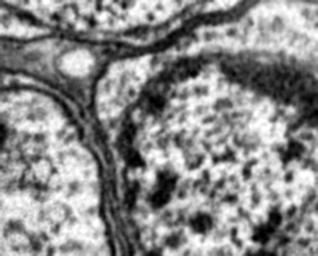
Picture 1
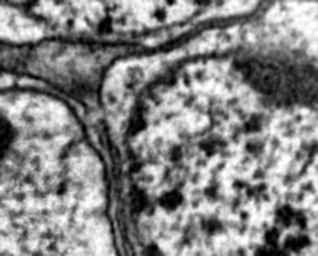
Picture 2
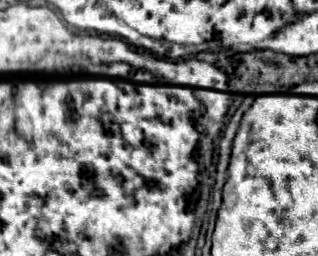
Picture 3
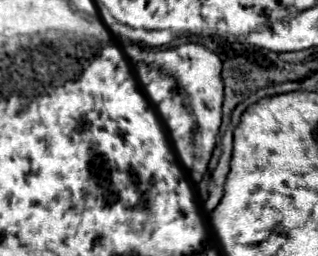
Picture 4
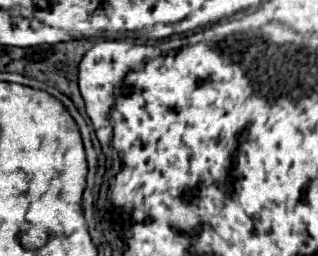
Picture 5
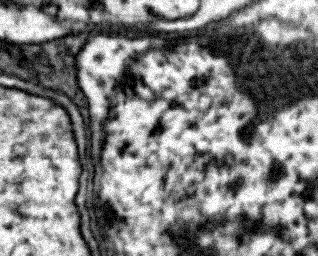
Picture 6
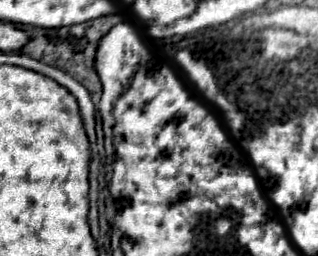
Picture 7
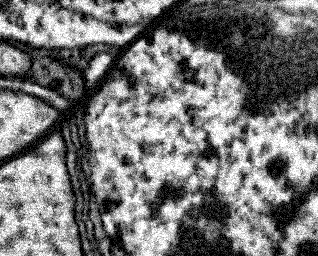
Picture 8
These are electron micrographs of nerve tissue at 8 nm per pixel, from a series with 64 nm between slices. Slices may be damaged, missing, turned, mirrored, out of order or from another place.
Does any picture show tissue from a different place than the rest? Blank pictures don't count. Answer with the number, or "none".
none

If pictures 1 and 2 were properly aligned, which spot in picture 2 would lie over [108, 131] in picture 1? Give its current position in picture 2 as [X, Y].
[117, 133]

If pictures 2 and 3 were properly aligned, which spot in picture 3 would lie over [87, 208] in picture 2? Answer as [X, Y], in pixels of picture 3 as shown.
[239, 195]

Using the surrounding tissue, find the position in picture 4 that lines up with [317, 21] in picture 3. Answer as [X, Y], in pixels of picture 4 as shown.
[308, 20]

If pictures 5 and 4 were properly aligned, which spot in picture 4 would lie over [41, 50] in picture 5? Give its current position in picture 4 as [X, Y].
[257, 53]

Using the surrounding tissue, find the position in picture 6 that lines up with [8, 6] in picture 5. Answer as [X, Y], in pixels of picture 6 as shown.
[12, 0]

